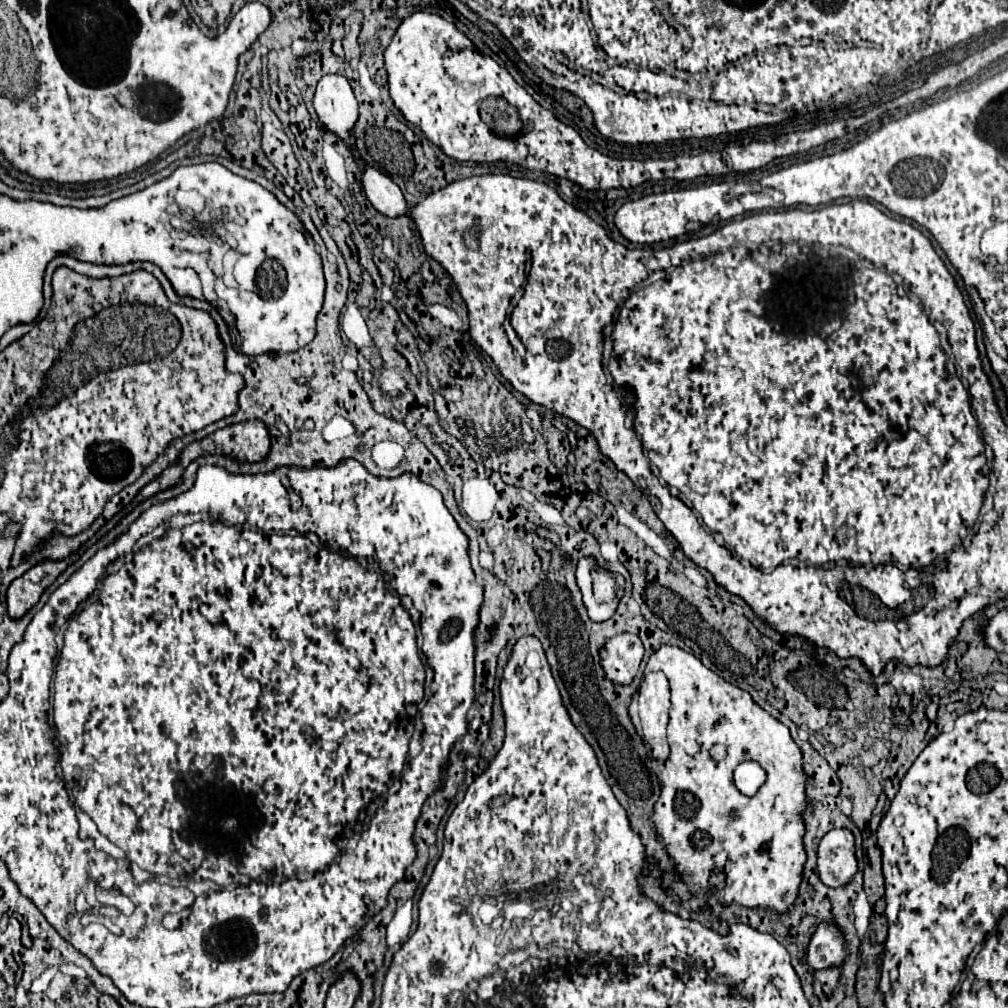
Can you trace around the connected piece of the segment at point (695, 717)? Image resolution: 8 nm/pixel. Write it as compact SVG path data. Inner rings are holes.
M664 644L658 648L647 663L646 673L656 670L662 670L666 674L672 690L668 722L670 758L664 762L662 774L658 774L662 782L662 794L652 814L652 822L658 828L668 854L674 858L678 870L690 872L694 876L710 876L710 872L716 870L712 856L720 850L726 850L726 882L724 888L718 890L718 898L736 902L746 908L774 908L784 914L788 910L788 904L792 904L798 894L800 868L806 862L806 854L802 850L804 822L800 816L800 812L806 810L806 774L802 772L800 748L794 744L788 728L772 718L768 712L764 712L750 698L748 692L724 682L696 656L680 650L678 646ZM718 742L726 744L726 758L722 762L714 762L708 754L708 750ZM742 760L758 760L768 772L766 784L752 798L742 796L732 782L732 772ZM764 844L768 844L768 850L762 848Z

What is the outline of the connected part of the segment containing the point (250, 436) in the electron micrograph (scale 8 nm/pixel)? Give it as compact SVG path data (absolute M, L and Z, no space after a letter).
M246 420L234 424L236 452L234 456L248 462L258 462L270 452L270 434L262 420Z

